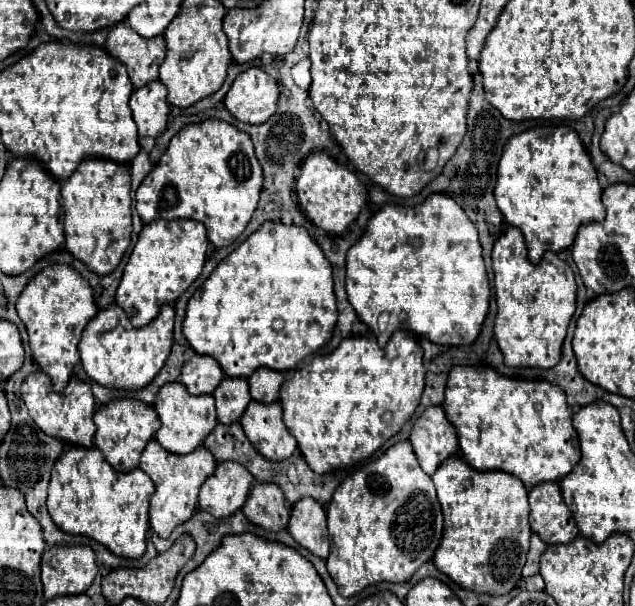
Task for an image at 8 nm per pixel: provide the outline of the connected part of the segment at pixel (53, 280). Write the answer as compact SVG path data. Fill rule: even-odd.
M51 265L35 275L17 299L17 313L27 329L33 361L45 371L55 391L63 391L79 361L77 343L89 319L97 315L97 305L91 295L89 283L69 265Z

